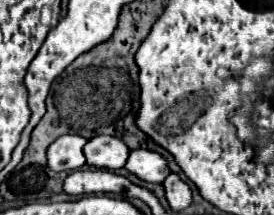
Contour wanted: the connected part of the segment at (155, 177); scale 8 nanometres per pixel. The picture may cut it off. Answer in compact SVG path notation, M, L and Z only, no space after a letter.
M148 149L130 151L124 167L126 167L128 173L132 173L138 179L148 181L148 183L162 183L164 177L170 175L166 159L160 153L154 153L154 151L148 151Z

